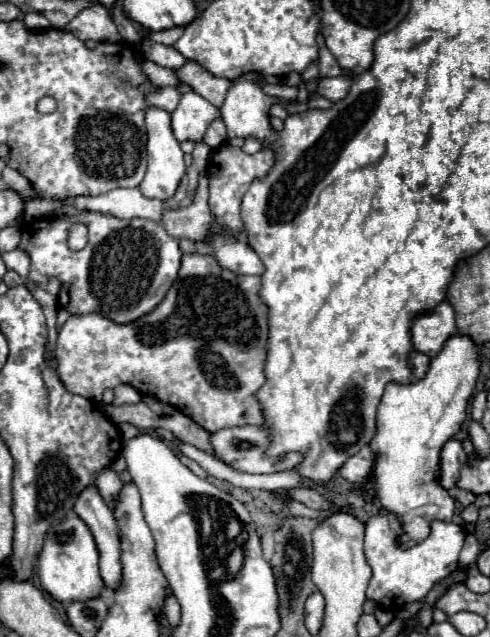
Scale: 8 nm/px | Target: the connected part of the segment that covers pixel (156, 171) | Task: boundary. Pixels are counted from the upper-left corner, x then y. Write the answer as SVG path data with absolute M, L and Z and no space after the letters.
M149 107L147 115L145 115L145 123L147 123L147 173L139 185L139 189L143 191L143 195L147 195L147 199L159 199L159 201L167 201L175 195L187 167L183 161L183 151L179 147L179 141L175 139L173 131L171 131L171 115L163 109L157 107Z

